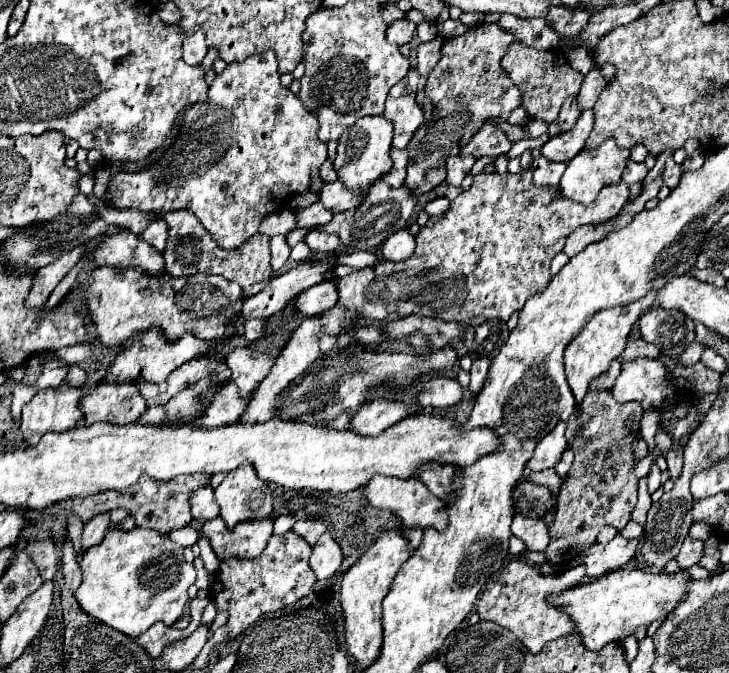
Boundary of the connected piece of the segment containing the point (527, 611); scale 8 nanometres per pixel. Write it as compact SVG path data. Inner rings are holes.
M521 562L507 564L491 580L487 580L487 586L477 600L477 614L481 620L491 620L511 630L527 646L527 650L537 654L545 642L575 634L575 622L571 620L571 616L567 616L559 608L553 608L553 604L547 602L547 596L565 592L567 588L581 584L583 578L585 570L581 566L551 576L543 576L531 564L521 564ZM503 572L505 572L505 582L503 582Z

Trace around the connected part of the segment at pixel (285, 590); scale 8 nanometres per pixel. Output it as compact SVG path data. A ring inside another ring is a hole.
M287 532L283 536L271 536L267 548L257 558L227 558L221 562L221 568L211 582L211 598L215 600L217 610L229 610L227 626L231 638L241 634L255 620L291 606L311 592L315 574L307 564L309 556L311 546L297 534Z

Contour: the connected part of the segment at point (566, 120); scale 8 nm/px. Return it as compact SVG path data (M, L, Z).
M569 98L563 104L563 108L561 108L559 116L555 118L555 122L549 124L549 136L557 136L559 132L569 132L575 126L579 114L581 114L581 110L577 108L577 100L575 98Z

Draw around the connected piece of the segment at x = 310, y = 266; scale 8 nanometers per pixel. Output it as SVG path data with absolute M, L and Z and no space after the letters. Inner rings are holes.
M301 262L295 268L291 268L285 274L279 274L271 278L267 288L263 292L245 298L241 312L237 318L241 320L253 320L253 318L265 318L279 314L295 294L311 288L313 284L325 280L325 272L329 272L335 264L333 262Z

